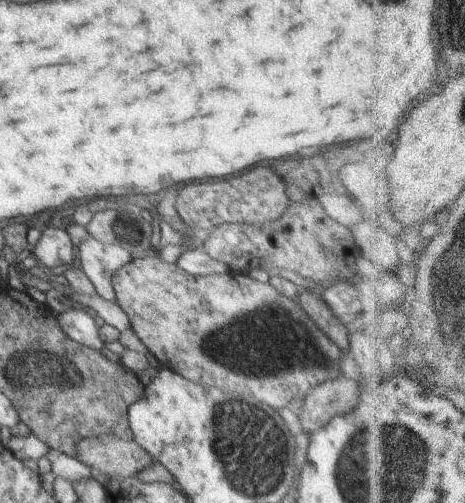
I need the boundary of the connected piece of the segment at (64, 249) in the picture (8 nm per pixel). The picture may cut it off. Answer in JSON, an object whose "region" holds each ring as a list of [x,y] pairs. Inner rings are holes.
{"region":[[[43,225],[42,236],[31,248],[38,263],[47,267],[51,273],[69,268],[74,261],[73,243],[63,225]]]}

